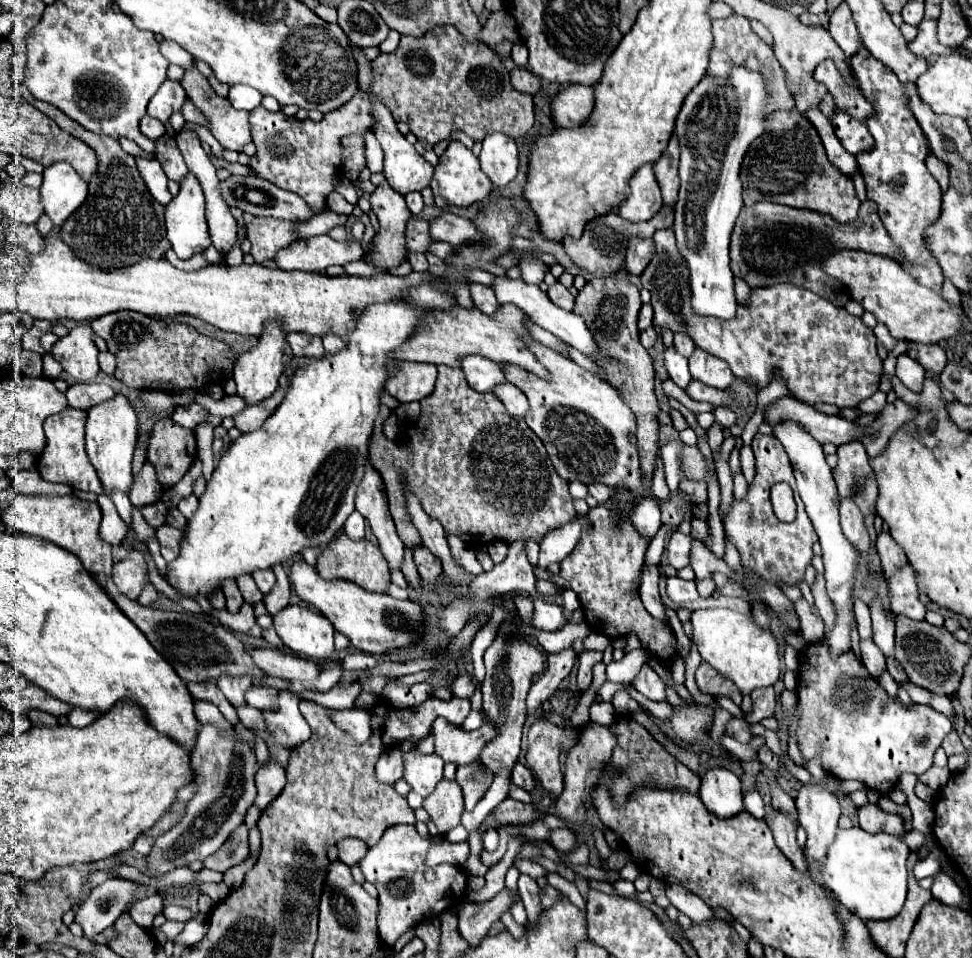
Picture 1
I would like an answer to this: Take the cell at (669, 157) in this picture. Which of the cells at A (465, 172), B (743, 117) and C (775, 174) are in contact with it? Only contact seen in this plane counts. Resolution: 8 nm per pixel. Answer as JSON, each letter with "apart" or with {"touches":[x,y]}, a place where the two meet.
{"A":"apart","B":{"touches":[678,166]},"C":"apart"}

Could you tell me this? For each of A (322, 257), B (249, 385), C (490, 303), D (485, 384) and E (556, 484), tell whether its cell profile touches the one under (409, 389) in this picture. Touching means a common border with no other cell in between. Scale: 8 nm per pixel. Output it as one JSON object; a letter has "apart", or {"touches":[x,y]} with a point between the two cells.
{"A":"apart","B":"apart","C":"apart","D":"apart","E":{"touches":[434,385]}}

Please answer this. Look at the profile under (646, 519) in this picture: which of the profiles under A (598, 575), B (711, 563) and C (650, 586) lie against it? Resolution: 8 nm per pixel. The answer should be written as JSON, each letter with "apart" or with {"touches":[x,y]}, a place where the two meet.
{"A":{"touches":[632,521]},"B":"apart","C":"apart"}

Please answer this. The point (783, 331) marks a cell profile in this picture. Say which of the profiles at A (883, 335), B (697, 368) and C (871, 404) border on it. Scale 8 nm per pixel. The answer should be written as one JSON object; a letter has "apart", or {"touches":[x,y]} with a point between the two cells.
{"A":{"touches":[875,336]},"B":{"touches":[718,358]},"C":{"touches":[865,398]}}

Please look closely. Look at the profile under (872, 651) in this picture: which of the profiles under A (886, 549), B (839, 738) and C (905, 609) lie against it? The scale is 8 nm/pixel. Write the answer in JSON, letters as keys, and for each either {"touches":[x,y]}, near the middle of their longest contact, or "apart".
{"A":"apart","B":{"touches":[867,669]},"C":"apart"}

